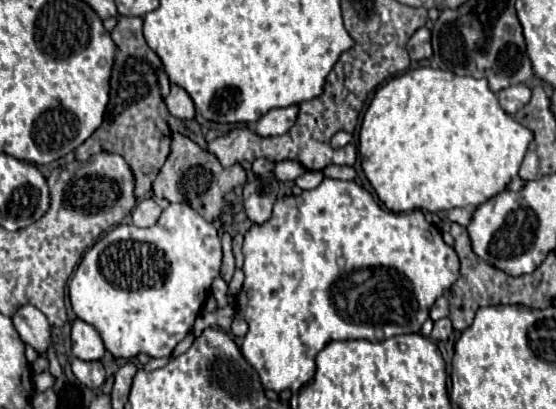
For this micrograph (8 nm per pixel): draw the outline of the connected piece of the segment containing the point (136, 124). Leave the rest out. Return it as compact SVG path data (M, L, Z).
M119 16L117 26L111 30L111 38L117 44L117 58L111 76L111 96L105 120L93 132L93 136L75 150L75 154L81 162L89 160L101 150L121 154L135 174L135 196L141 198L151 190L151 182L165 164L171 146L171 130L159 116L161 90L157 80L157 68L161 68L161 60L143 38L143 18Z

